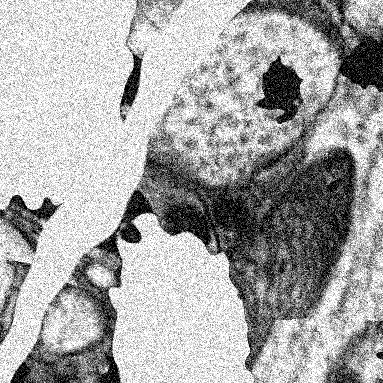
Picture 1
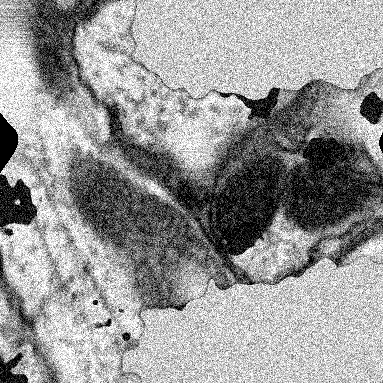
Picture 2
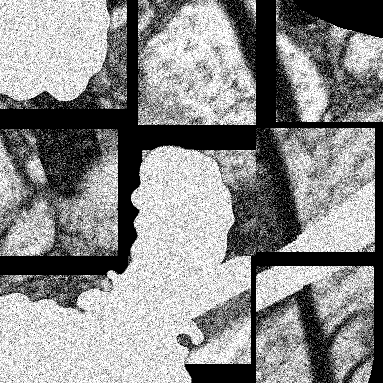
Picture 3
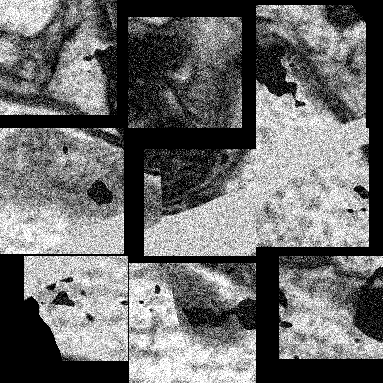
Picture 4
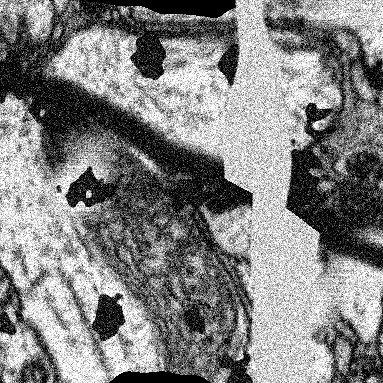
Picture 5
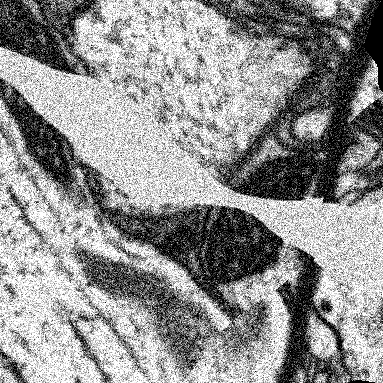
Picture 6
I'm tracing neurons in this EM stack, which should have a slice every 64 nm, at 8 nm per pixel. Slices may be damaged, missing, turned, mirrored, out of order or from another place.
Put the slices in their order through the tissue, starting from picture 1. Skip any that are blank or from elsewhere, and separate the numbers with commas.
1, 3, 5, 2, 4, 6

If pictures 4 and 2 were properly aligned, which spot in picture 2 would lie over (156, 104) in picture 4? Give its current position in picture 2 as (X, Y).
(300, 175)

